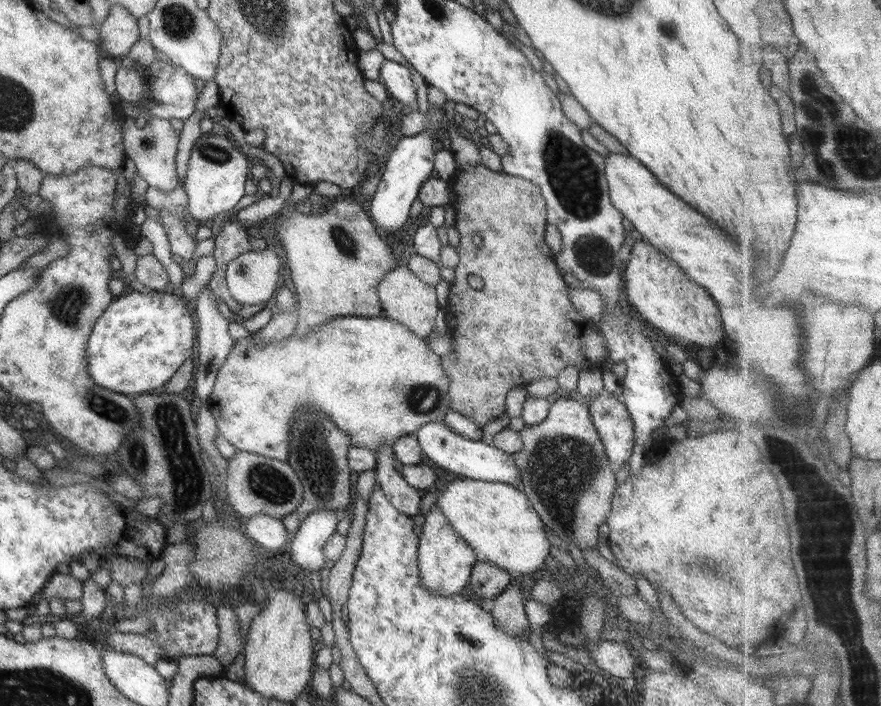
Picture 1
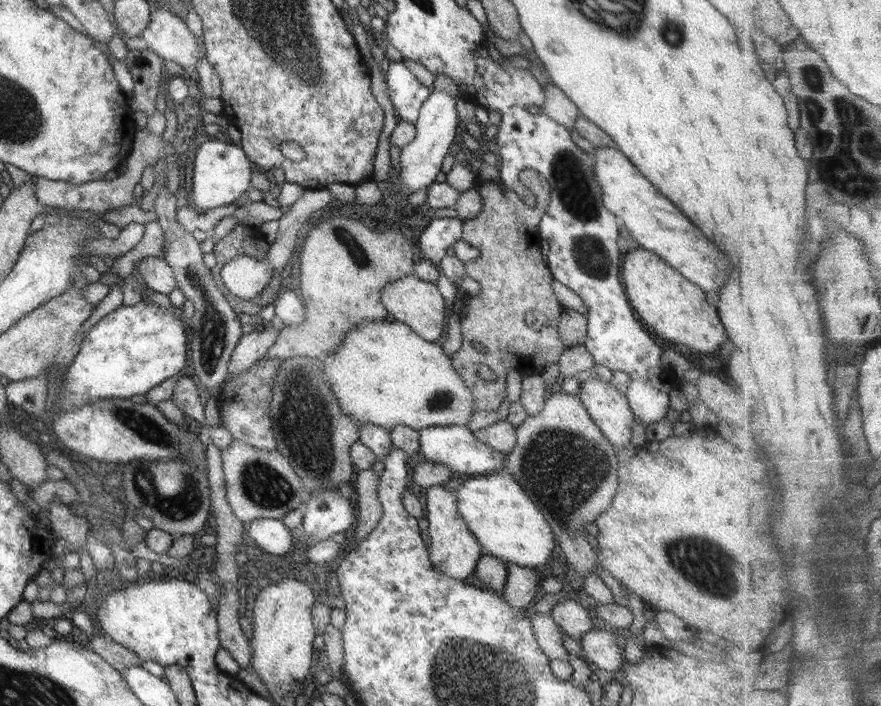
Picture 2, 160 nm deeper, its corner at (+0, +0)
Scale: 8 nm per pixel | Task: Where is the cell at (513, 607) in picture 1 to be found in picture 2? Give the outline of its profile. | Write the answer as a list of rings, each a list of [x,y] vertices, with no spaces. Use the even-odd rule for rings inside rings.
[[[506,563],[506,581],[500,593],[512,609],[524,610],[539,591],[538,587],[539,580],[535,569]]]

